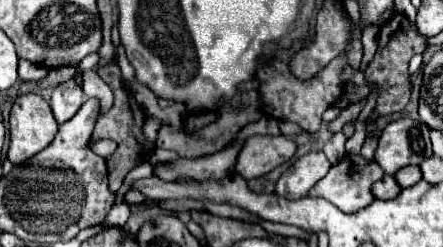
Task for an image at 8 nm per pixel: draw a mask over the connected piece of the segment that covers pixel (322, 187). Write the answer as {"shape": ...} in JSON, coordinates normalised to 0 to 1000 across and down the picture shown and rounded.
{"shape":[[[781,623],[758,672],[745,680],[745,696],[704,761],[695,794],[727,794],[745,810],[754,834],[763,834],[772,858],[804,858],[813,842],[826,842],[844,818],[840,745],[853,737],[867,713],[867,688],[849,664],[849,648],[826,648],[808,623]]]}

